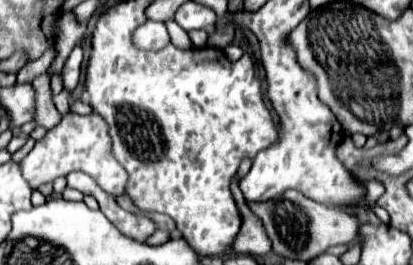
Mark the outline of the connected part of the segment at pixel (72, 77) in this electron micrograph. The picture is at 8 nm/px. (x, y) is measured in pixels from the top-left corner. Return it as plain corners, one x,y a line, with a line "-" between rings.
77,46
77,48
73,48
61,71
63,88
65,90
71,92
79,84
79,72
81,72
82,61
83,52
81,52
81,46

